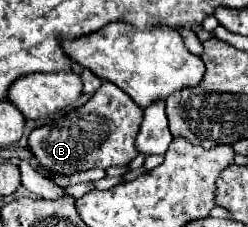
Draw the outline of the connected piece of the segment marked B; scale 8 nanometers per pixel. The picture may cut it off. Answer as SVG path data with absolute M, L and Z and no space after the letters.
M103 82L101 88L83 106L69 110L51 124L31 130L27 136L27 148L37 158L39 166L57 174L75 174L95 166L127 166L139 152L135 150L135 138L139 124L143 120L143 110L123 94L111 82Z

